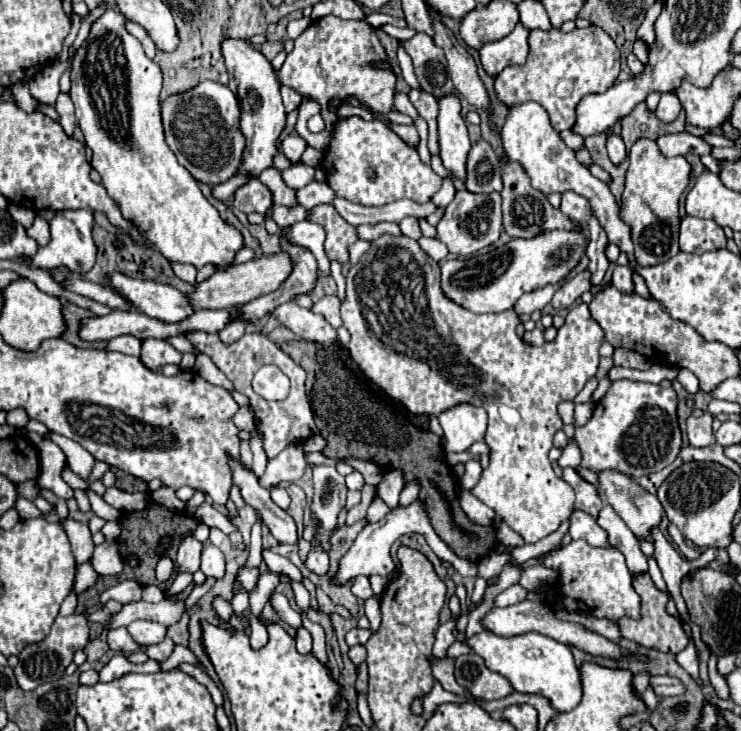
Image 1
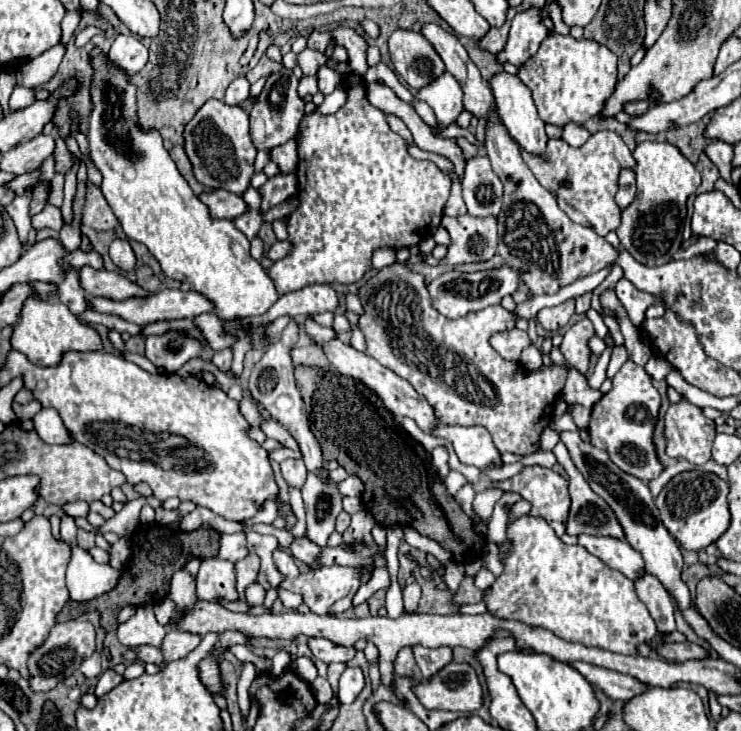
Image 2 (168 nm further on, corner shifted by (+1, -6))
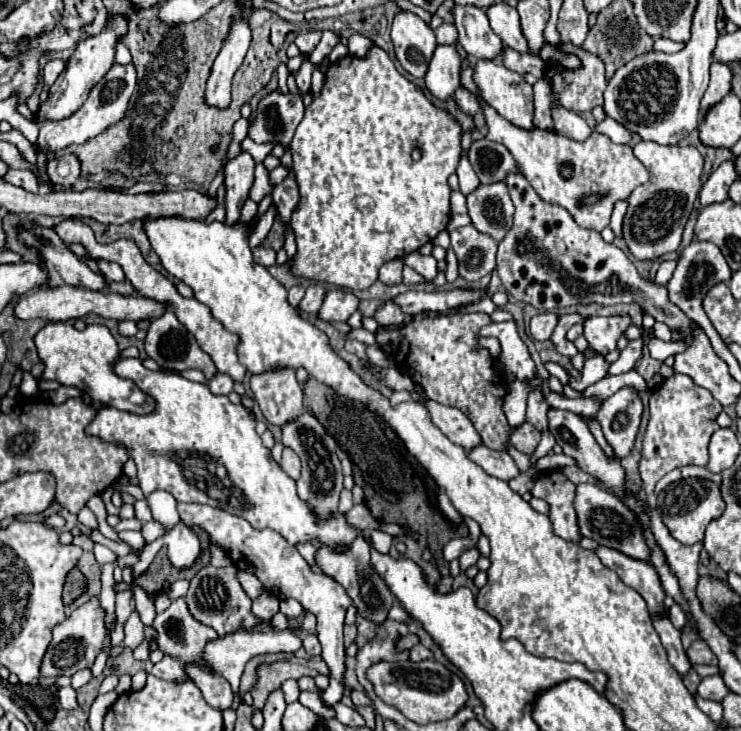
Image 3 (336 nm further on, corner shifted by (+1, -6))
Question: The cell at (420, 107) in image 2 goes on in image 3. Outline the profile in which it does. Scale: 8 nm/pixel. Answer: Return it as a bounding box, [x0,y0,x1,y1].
[469,138,517,184]

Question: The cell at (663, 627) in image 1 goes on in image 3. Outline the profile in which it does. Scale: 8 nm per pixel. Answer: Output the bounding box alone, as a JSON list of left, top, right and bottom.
[687,640,717,666]

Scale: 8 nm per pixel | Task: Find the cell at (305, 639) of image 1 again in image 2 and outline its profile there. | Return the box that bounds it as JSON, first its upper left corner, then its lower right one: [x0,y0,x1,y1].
[293,656,317,684]

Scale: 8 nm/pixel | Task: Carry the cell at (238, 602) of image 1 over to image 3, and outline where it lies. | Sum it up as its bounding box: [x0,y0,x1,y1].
[185,664,233,712]

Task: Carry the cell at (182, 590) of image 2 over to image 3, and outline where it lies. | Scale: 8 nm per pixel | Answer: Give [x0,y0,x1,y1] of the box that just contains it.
[153,598,217,670]

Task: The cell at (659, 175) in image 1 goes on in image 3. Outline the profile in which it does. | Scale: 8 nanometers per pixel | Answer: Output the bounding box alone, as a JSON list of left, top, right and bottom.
[623,142,703,260]

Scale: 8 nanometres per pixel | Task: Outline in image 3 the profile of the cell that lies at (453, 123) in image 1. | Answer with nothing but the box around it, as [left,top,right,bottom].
[425,44,461,100]

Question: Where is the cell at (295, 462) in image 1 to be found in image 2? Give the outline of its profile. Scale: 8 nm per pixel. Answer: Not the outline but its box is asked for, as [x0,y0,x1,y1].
[281,460,307,488]

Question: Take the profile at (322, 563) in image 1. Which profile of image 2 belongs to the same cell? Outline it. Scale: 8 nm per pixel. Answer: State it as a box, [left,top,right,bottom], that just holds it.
[301,474,341,546]

